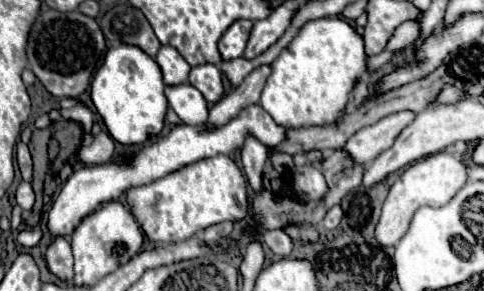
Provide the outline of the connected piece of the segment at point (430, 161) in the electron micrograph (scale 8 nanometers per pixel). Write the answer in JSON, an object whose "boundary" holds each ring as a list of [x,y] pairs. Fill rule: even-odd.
{"boundary":[[[439,152],[427,158],[421,158],[417,162],[413,162],[391,186],[385,204],[383,204],[383,212],[379,218],[379,224],[375,228],[375,238],[381,246],[395,246],[401,236],[405,236],[407,226],[415,214],[417,208],[421,206],[443,206],[447,204],[459,190],[461,186],[467,182],[467,168],[463,166],[461,160],[457,160],[453,154],[449,152]]]}

